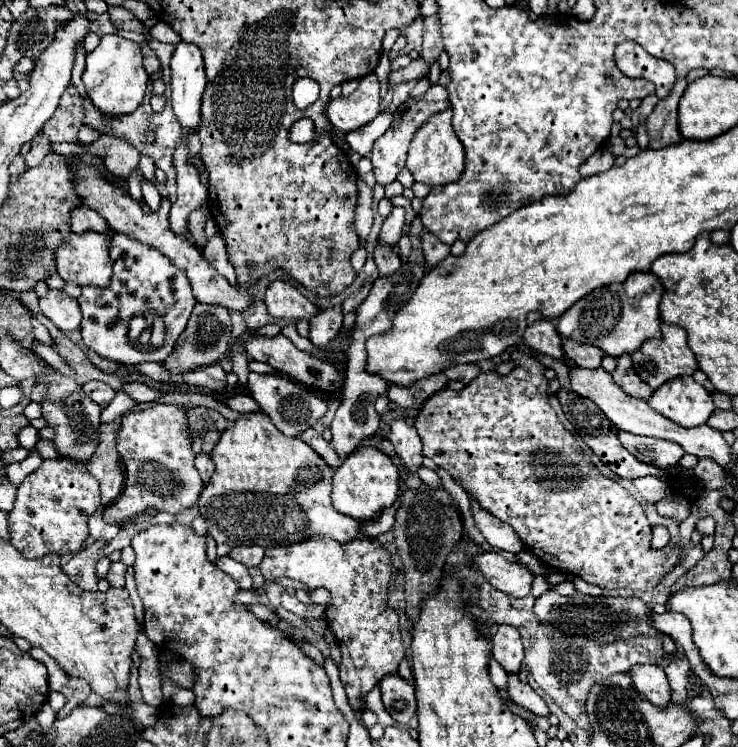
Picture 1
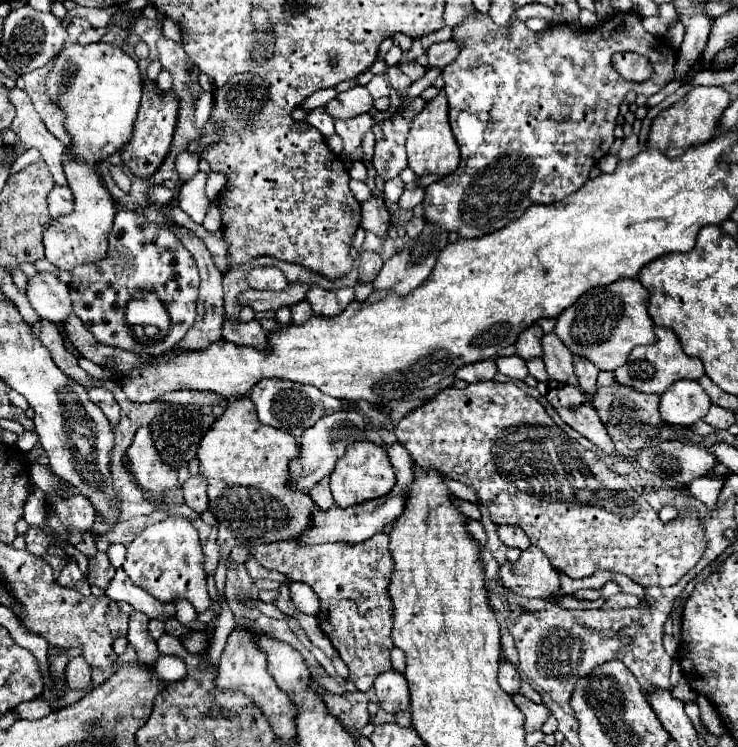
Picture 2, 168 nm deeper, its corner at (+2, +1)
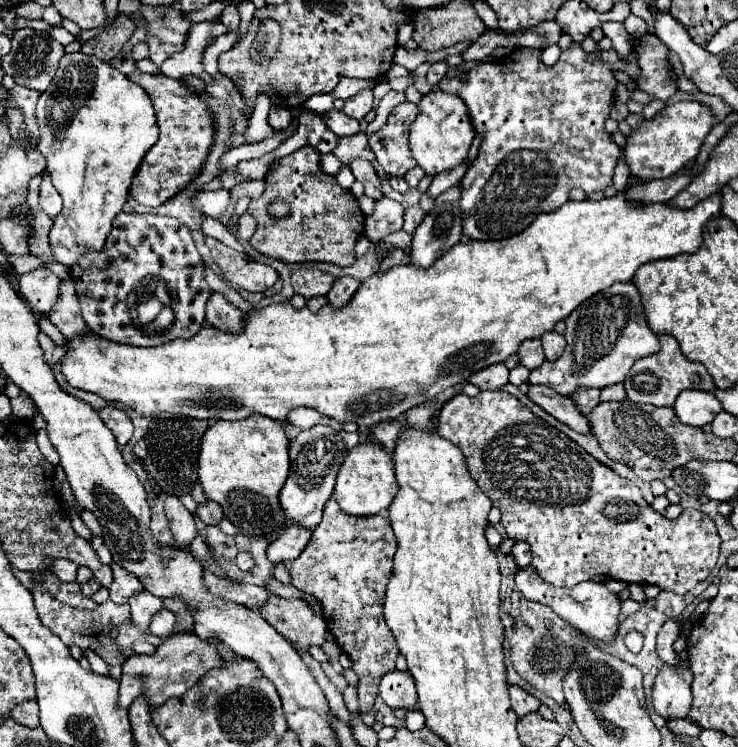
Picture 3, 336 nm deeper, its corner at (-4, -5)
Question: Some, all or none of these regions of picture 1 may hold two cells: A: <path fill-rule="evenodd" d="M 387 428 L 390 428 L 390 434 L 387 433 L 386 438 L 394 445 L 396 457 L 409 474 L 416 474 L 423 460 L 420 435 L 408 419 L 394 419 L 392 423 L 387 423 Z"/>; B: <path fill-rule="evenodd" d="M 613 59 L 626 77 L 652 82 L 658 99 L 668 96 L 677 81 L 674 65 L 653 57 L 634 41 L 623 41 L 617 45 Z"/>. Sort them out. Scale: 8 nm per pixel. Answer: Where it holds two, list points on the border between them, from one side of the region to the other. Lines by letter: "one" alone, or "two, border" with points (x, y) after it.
A: one
B: one

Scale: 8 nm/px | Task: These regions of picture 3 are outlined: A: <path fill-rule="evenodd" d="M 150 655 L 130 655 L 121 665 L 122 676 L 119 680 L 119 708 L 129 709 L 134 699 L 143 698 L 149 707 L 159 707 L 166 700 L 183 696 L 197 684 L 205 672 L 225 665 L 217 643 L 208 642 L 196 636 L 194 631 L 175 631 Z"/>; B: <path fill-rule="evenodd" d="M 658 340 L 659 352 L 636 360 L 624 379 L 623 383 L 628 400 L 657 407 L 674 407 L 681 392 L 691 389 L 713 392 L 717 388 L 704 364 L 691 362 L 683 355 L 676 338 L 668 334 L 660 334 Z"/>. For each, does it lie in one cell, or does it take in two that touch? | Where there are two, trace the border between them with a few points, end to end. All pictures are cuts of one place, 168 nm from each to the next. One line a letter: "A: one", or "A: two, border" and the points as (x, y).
A: one
B: one

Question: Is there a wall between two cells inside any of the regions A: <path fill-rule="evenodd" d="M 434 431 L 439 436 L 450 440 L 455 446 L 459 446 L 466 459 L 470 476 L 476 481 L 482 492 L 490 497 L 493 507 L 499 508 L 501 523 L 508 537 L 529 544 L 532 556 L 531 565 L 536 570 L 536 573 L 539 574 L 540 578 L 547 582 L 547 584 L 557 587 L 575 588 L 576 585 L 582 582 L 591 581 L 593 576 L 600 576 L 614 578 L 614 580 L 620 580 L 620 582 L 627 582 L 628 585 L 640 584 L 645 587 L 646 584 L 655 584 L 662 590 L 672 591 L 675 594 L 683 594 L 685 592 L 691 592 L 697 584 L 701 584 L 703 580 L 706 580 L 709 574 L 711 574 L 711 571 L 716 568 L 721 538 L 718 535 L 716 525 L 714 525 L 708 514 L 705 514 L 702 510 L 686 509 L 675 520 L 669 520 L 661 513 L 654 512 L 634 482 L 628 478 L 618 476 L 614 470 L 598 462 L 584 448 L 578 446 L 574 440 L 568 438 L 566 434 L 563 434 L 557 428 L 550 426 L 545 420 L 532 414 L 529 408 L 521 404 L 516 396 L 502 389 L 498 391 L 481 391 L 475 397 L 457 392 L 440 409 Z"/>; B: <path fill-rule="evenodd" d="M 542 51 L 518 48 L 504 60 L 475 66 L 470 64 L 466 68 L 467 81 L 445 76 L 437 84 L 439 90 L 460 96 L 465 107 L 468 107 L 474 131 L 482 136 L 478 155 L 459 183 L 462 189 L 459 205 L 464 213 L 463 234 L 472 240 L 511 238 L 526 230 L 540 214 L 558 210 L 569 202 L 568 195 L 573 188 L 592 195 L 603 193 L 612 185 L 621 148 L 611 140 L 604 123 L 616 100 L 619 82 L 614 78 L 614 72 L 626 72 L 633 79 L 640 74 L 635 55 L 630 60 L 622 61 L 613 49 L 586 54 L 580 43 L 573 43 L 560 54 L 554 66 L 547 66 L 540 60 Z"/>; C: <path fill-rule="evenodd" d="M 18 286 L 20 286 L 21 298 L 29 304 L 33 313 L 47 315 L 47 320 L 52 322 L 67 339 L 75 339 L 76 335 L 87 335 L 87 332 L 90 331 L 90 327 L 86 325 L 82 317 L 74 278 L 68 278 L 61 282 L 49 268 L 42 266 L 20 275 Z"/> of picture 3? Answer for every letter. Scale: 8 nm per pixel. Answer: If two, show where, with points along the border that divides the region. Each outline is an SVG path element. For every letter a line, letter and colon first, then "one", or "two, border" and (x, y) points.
A: one
B: one
C: two, border (60, 281), (57, 298), (47, 315)

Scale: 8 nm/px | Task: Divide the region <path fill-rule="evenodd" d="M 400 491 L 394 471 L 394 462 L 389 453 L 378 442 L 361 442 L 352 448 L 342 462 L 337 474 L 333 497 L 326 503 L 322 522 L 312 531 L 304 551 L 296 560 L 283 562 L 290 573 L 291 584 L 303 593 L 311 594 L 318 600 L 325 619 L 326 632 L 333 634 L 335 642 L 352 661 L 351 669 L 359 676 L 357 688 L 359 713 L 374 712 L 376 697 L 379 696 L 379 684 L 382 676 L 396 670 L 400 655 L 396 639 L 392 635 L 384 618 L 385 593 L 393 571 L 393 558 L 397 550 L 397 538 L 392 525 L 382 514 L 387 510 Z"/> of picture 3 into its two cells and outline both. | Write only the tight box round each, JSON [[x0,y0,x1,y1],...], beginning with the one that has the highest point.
[[333,442,400,516],[283,497,400,715]]

